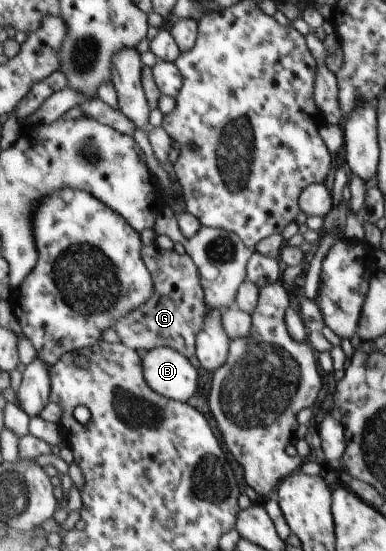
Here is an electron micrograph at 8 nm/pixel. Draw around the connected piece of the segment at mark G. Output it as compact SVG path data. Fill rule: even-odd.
M155 243L141 247L140 256L155 285L153 295L145 304L120 318L113 325L115 333L123 345L136 352L167 346L178 350L183 357L193 357L193 341L203 329L208 311L196 265L187 253L179 255L174 250L165 251Z

